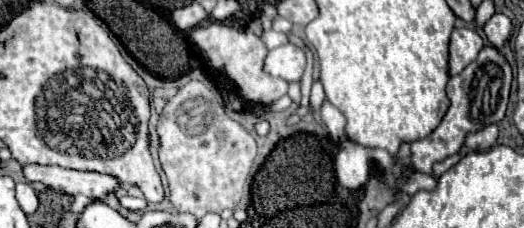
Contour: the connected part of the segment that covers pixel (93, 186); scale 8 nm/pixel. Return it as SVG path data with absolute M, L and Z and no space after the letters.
M24 165L26 181L40 181L48 189L66 195L86 195L88 199L100 199L102 195L120 187L118 179L102 173L74 171L58 165Z

